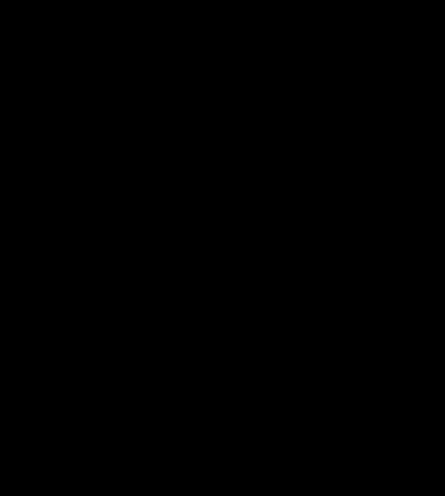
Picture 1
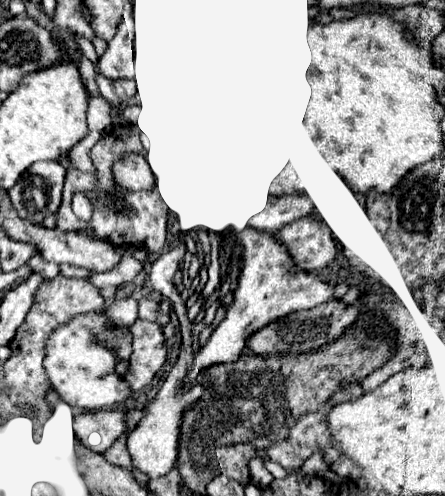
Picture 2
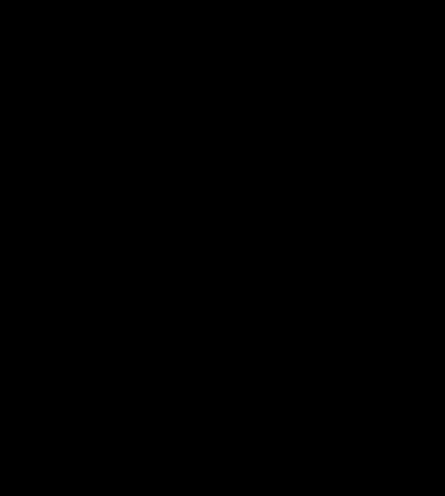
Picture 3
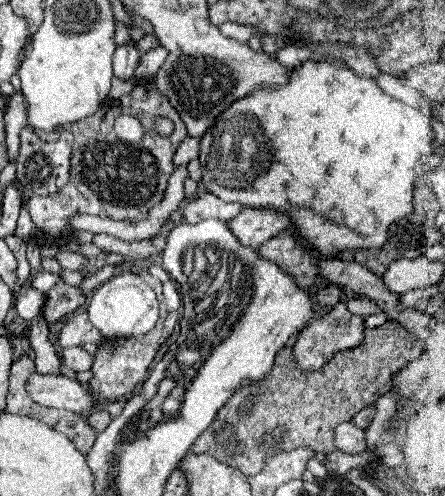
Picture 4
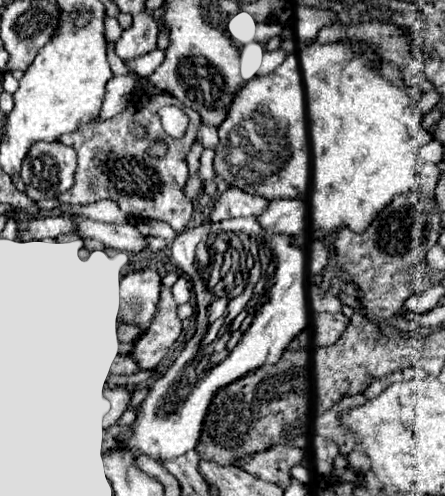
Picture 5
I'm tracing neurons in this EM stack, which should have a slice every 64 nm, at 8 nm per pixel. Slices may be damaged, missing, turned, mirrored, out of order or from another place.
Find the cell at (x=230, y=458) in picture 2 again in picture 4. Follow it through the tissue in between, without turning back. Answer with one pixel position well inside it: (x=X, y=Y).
(x=280, y=469)

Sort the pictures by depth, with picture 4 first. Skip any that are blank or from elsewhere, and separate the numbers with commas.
4, 5, 2

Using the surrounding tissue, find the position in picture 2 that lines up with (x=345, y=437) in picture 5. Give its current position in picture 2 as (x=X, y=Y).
(x=339, y=436)

